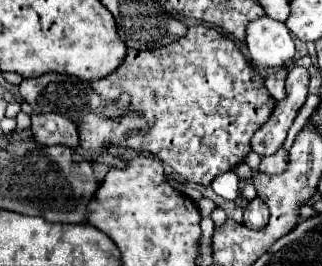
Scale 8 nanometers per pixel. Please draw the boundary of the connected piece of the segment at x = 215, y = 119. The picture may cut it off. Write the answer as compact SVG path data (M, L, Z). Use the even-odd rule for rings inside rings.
M203 24L191 26L183 38L159 50L129 50L113 74L91 86L109 102L117 100L121 92L129 92L137 112L117 120L85 116L79 128L83 150L107 146L147 150L171 166L179 178L201 186L211 186L219 174L245 160L253 132L269 120L277 104L239 46Z

